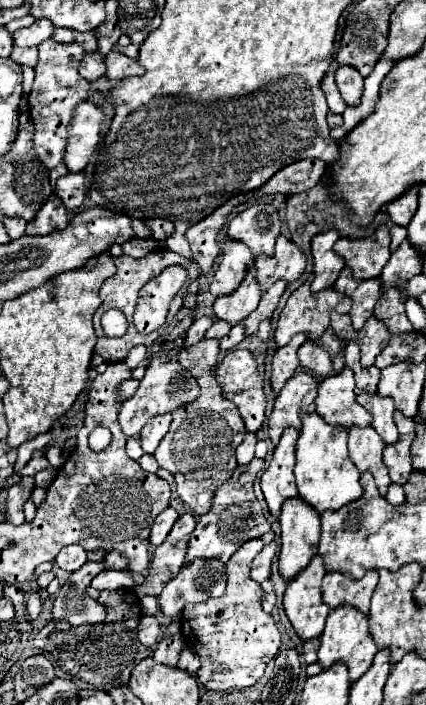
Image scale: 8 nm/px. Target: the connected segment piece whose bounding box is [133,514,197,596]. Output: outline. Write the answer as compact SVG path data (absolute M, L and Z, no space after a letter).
M183 514L177 518L175 526L167 534L165 542L159 544L153 552L153 562L149 568L149 574L145 576L145 584L133 586L137 596L159 596L163 590L163 584L171 580L171 576L177 576L179 568L185 562L187 554L187 542L189 536L195 528L195 516L193 514Z

